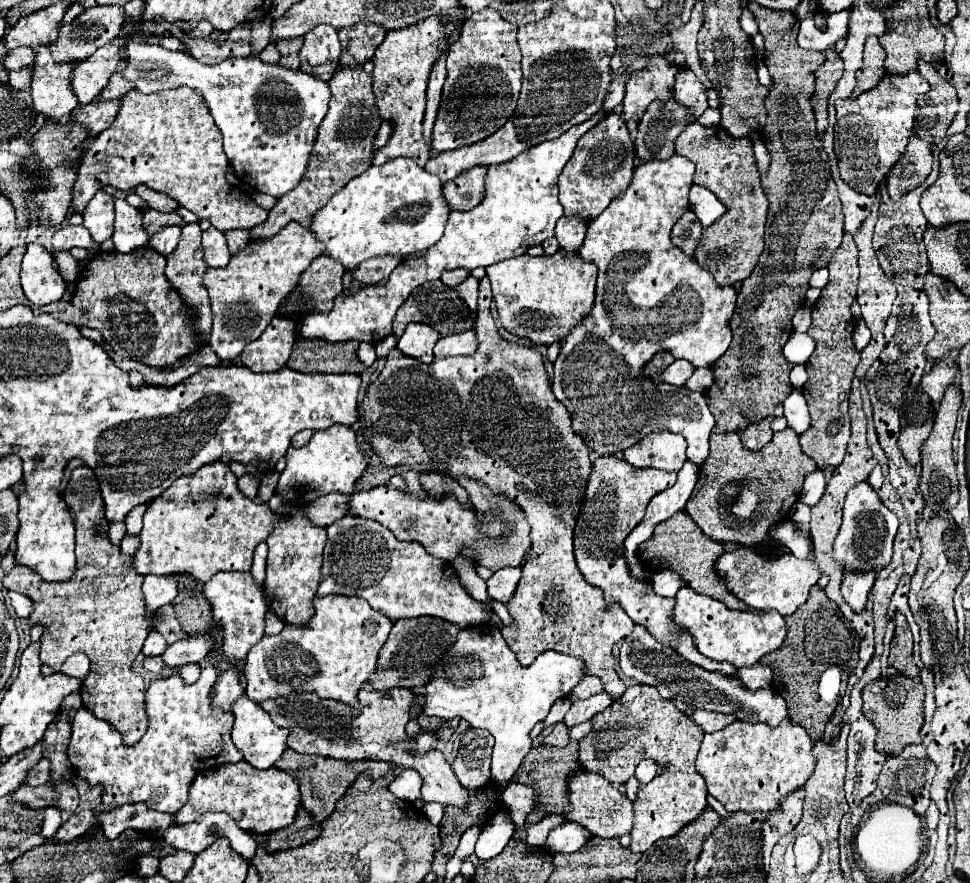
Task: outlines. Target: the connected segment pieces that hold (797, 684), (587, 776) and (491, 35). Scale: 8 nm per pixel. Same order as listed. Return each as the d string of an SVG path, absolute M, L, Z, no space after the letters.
M819 585L811 589L809 599L803 605L799 605L799 609L793 615L785 617L785 623L787 623L787 637L781 649L767 653L761 659L761 663L773 669L775 673L773 691L787 701L789 719L795 725L805 727L813 743L817 743L823 737L825 723L831 719L831 715L837 709L837 703L821 701L817 693L819 675L827 667L837 665L843 673L843 681L847 681L849 673L857 667L857 661L859 661L859 639L851 631L839 607L825 595L825 591Z
M583 769L577 771L569 777L569 799L571 811L567 813L567 821L577 821L597 837L621 837L631 833L633 803L623 793L619 793L619 789L615 789L607 779Z
M491 8L473 13L461 25L459 37L451 43L447 51L447 79L443 85L443 97L441 97L437 121L433 127L433 149L437 153L443 153L449 149L477 143L493 135L513 115L519 89L521 89L521 51L517 45L517 25L505 21Z

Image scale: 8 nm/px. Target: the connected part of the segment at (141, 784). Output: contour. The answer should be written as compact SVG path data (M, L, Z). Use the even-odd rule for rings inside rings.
M203 667L201 679L193 685L185 685L175 673L167 679L153 679L145 693L145 711L149 717L149 729L143 739L131 747L121 743L115 729L107 729L107 723L97 729L89 729L89 709L81 707L73 721L73 739L69 743L69 761L75 767L77 777L91 785L103 785L103 803L125 805L143 801L149 807L165 813L179 811L187 801L187 789L193 777L213 767L215 763L239 763L241 751L231 741L233 715L211 711L209 687L215 681L215 667Z

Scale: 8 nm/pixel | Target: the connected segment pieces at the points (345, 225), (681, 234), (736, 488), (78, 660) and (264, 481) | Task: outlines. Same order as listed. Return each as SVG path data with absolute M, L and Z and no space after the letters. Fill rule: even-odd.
M399 157L379 167L371 165L365 173L353 177L353 181L349 181L341 191L337 191L331 197L331 201L313 215L309 229L317 237L317 241L325 245L323 255L341 261L345 269L353 269L355 265L371 257L381 257L389 253L393 253L395 257L407 257L409 253L429 249L433 243L441 239L447 215L449 207L443 199L439 177L427 173L413 159Z
M687 211L673 227L671 231L671 241L675 247L679 247L687 257L693 257L697 243L701 239L701 223L693 211Z
M789 427L775 433L773 439L759 451L745 449L737 433L711 435L709 461L705 461L705 465L701 465L699 469L699 479L695 491L691 493L685 505L685 511L701 527L701 531L713 541L719 543L733 541L751 547L767 537L769 525L781 519L789 519L789 507L797 503L805 477L815 469L817 465L813 465L813 461L805 457L799 445L799 435L793 433ZM741 489L753 489L759 493L759 507L749 519L739 519L731 513L731 505L741 493Z
M73 653L61 667L61 671L65 671L69 677L77 677L77 679L85 679L89 675L89 659L85 653Z
M271 471L267 475L261 477L261 485L259 485L259 499L263 503L267 503L271 499L271 495L275 493L275 487L277 487L277 481L279 481L279 473L277 471Z

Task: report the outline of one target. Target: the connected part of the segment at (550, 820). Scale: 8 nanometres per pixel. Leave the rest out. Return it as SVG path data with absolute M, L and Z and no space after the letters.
M547 813L539 823L535 823L535 825L529 827L529 831L527 831L527 843L533 845L533 847L541 847L541 845L545 845L547 833L549 833L553 827L561 825L561 823L565 823L565 817L563 817L563 815Z

